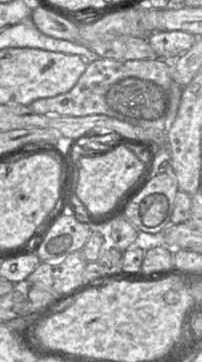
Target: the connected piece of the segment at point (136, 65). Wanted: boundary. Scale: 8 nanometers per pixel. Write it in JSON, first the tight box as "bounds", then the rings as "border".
{"bounds":[29,58,182,132],"border":[[[100,58],[87,64],[85,72],[69,92],[35,100],[29,106],[38,114],[74,117],[103,114],[142,128],[167,132],[176,117],[182,89],[172,78],[171,61]]]}

